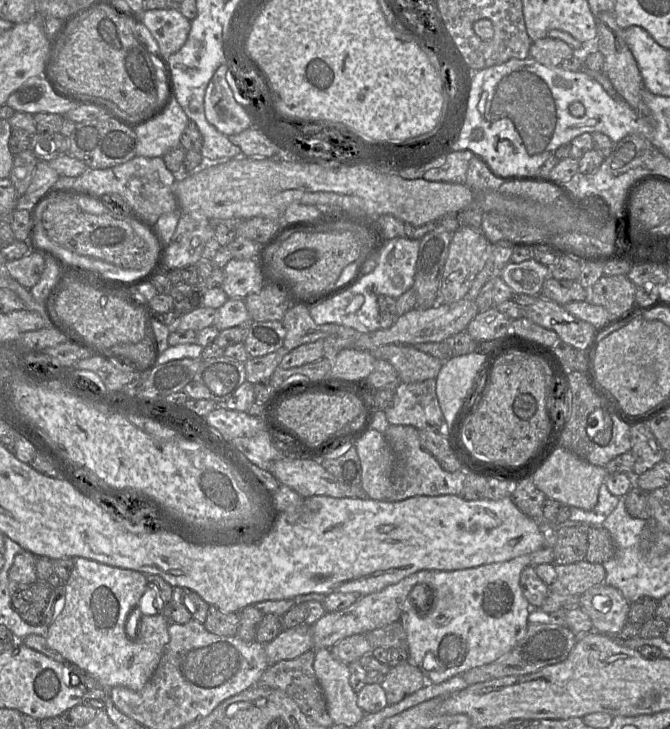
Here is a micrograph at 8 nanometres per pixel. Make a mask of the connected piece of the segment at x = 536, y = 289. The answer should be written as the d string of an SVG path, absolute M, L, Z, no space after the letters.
M530 259L518 264L508 263L497 273L514 294L539 296L550 269Z

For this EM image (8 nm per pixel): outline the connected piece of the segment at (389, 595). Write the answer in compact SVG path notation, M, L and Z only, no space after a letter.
M418 571L397 584L389 585L383 590L360 597L350 607L326 614L311 627L311 635L314 641L313 650L331 649L341 640L357 635L366 634L375 629L382 628L395 622L399 622L404 611L404 604L412 589L421 584L426 576L435 575L435 571Z

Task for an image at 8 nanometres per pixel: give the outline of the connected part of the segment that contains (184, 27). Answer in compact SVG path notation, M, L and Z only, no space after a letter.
M145 9L140 15L144 26L165 57L176 53L185 44L191 21L178 9Z

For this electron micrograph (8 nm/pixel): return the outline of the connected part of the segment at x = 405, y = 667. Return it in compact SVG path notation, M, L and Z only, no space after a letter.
M409 660L391 667L381 684L386 693L388 705L401 702L425 685L425 676L420 669Z

